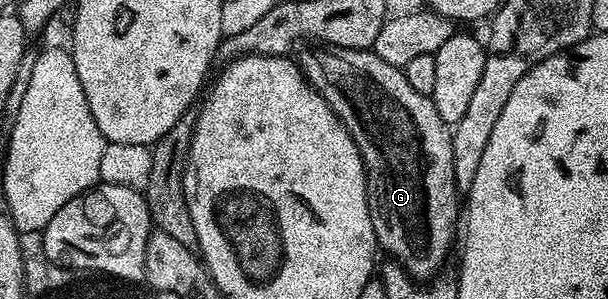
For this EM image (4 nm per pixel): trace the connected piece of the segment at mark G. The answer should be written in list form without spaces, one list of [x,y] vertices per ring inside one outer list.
[[[329,46],[311,47],[311,52],[306,52],[302,57],[297,57],[296,63],[302,70],[302,75],[306,77],[308,83],[316,89],[324,98],[324,102],[328,102],[328,106],[336,114],[336,118],[346,127],[348,134],[352,134],[352,138],[356,142],[356,146],[362,155],[362,161],[366,167],[366,197],[368,198],[368,206],[370,207],[370,217],[372,218],[372,226],[374,227],[374,239],[377,247],[387,252],[387,257],[393,258],[397,263],[405,268],[408,275],[414,277],[419,282],[429,281],[431,278],[437,277],[443,271],[442,268],[446,264],[446,259],[450,256],[450,247],[454,244],[454,227],[460,224],[460,193],[456,182],[454,181],[454,162],[452,160],[452,131],[451,125],[444,122],[444,118],[440,118],[440,114],[436,110],[433,99],[424,94],[420,94],[420,90],[412,90],[405,71],[396,66],[392,66],[388,62],[384,62],[384,58],[380,58],[373,50],[361,48],[360,50],[348,50],[347,48],[331,48]]]

